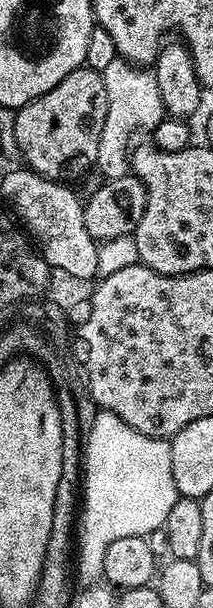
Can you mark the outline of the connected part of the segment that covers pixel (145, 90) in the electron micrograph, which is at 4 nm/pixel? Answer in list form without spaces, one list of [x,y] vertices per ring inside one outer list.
[[[120,58],[109,62],[102,74],[107,99],[107,117],[105,126],[101,129],[101,146],[97,146],[95,168],[103,180],[112,180],[128,175],[129,149],[133,144],[131,135],[134,132],[146,133],[155,128],[165,119],[165,111],[154,71],[140,70]]]

